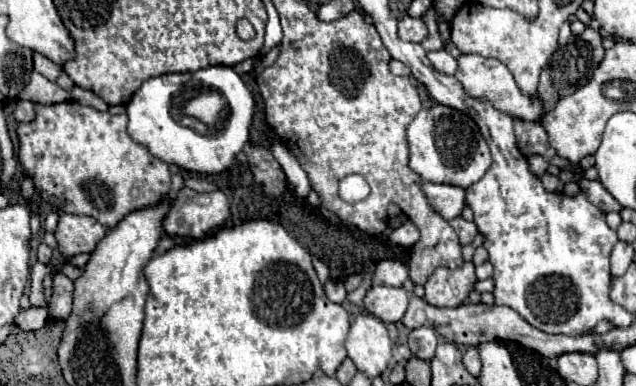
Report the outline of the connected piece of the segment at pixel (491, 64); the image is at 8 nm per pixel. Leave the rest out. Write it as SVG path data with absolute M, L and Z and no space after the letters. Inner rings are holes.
M462 54L458 58L458 70L456 70L454 76L458 78L458 82L462 82L462 86L466 86L466 94L470 94L472 98L486 98L486 100L490 100L496 110L506 112L512 118L538 120L542 116L542 100L524 96L520 92L520 88L516 86L510 70L502 62L498 62L494 58L482 58L478 54Z

